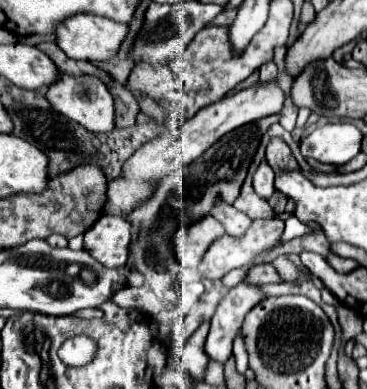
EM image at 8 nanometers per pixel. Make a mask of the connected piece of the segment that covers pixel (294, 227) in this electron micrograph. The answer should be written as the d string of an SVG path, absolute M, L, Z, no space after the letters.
M289 217L287 221L285 221L285 233L283 233L283 241L291 241L291 239L295 239L295 237L301 237L301 235L309 235L309 233L313 233L315 229L311 229L311 227L307 227L307 225L303 225L297 217Z

